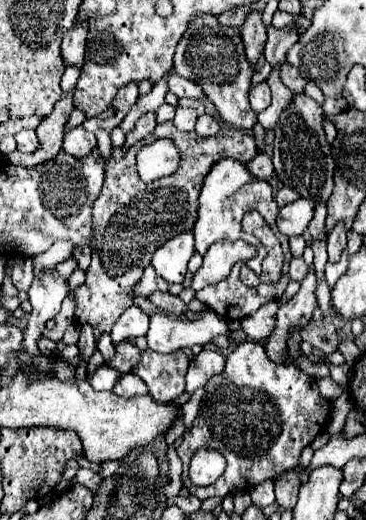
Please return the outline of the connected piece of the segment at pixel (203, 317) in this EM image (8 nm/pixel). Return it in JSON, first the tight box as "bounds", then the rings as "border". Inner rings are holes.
{"bounds":[146,310,226,354],"border":[[[206,310],[200,314],[200,324],[182,324],[182,320],[168,318],[162,313],[150,317],[150,336],[146,334],[148,346],[160,354],[168,354],[194,344],[208,344],[218,334],[226,334],[226,320]]]}

